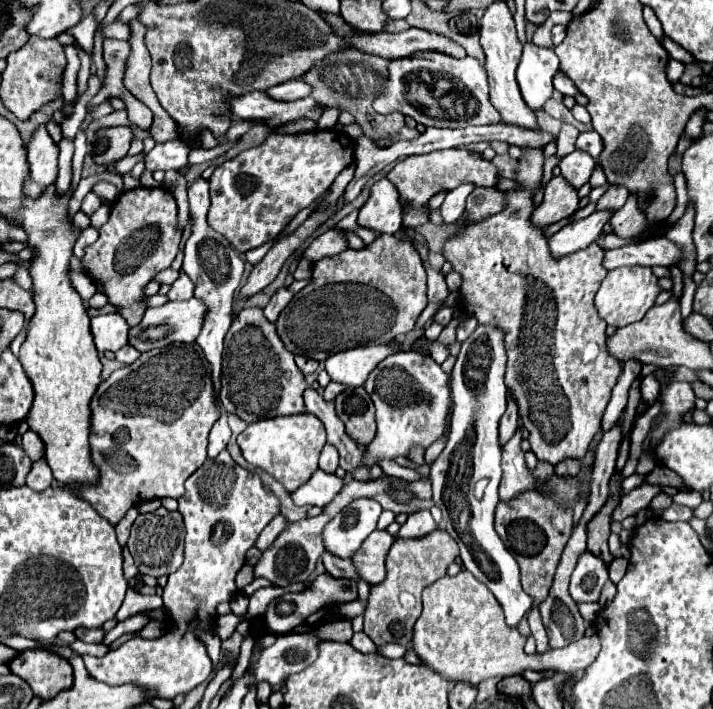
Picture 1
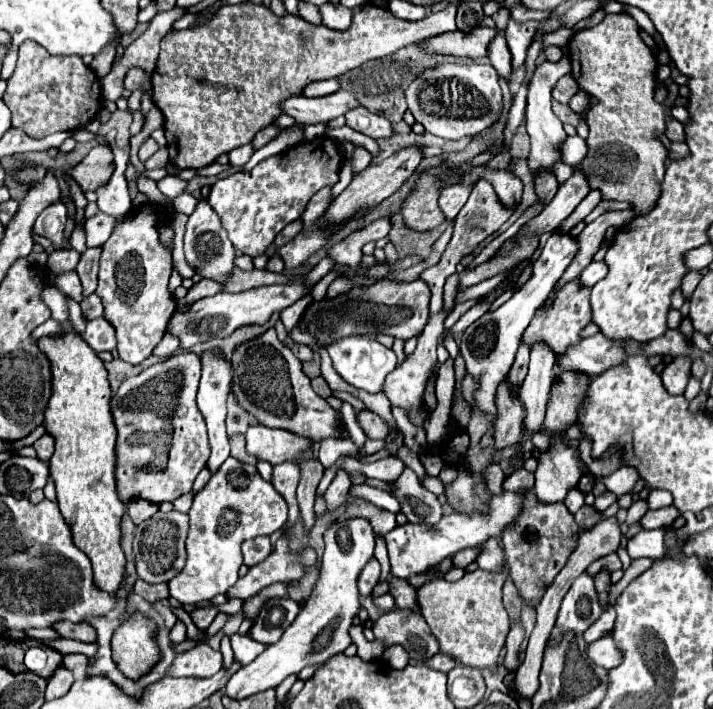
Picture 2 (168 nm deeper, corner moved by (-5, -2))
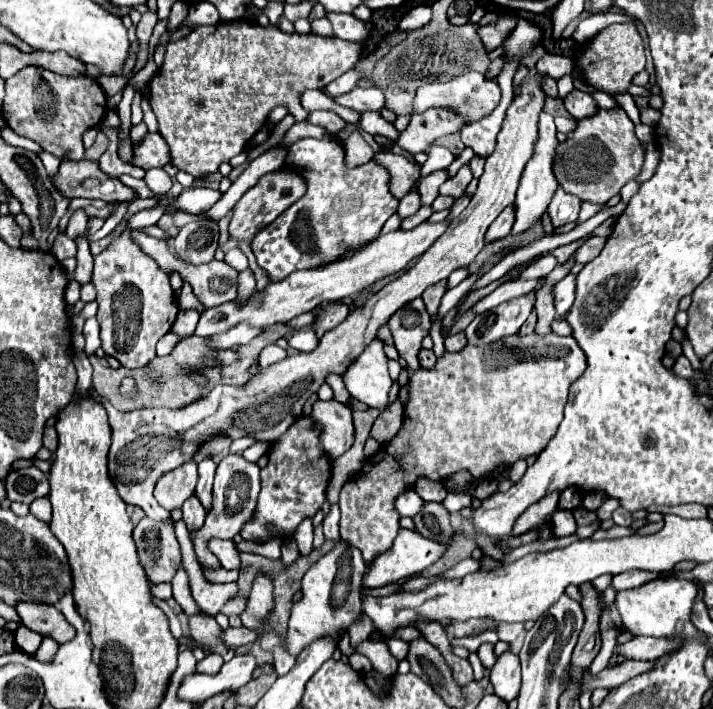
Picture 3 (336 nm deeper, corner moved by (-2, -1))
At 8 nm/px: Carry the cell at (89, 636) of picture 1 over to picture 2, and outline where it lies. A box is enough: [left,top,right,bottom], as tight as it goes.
[54,621,94,643]

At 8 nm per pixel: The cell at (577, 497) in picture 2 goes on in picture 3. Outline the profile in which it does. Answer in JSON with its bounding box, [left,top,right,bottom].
[551,510,577,538]

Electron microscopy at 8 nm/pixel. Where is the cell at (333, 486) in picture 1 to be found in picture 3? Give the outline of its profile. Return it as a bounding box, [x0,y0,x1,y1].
[395,490,425,518]

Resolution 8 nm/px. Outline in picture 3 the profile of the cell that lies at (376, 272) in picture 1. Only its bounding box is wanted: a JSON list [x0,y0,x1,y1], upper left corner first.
[389,298,431,372]

